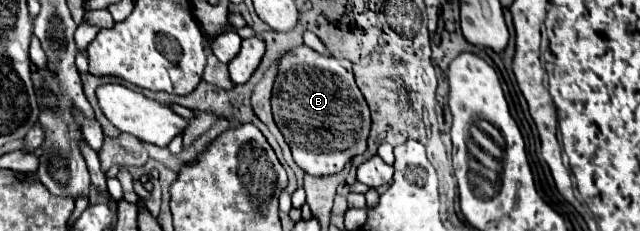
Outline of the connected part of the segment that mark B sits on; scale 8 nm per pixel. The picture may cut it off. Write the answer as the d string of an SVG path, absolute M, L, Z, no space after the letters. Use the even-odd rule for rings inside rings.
M298 46L290 50L280 60L280 72L272 92L272 112L278 128L282 130L286 142L292 148L294 162L312 176L330 176L344 170L348 162L368 150L370 136L370 108L354 80L352 62L338 60L334 56L322 56L308 46Z

